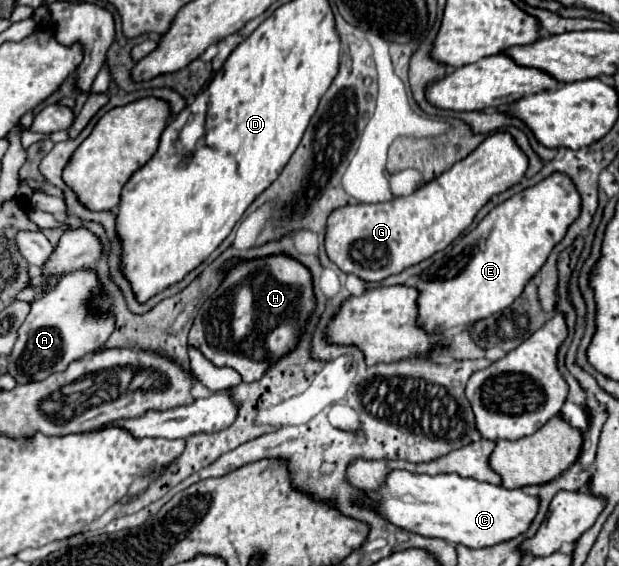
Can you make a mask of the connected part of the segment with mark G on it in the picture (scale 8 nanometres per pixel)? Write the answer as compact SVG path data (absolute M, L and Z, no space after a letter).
M506 131L492 133L468 157L464 157L462 161L456 161L446 173L438 175L434 181L422 185L420 189L416 189L406 197L396 197L386 203L374 203L374 205L360 203L360 205L346 205L342 209L336 209L328 217L326 253L344 273L352 273L364 281L376 283L390 275L402 273L404 269L446 249L474 221L476 213L490 201L490 197L520 183L526 169L528 169L528 157L516 145L514 137Z

